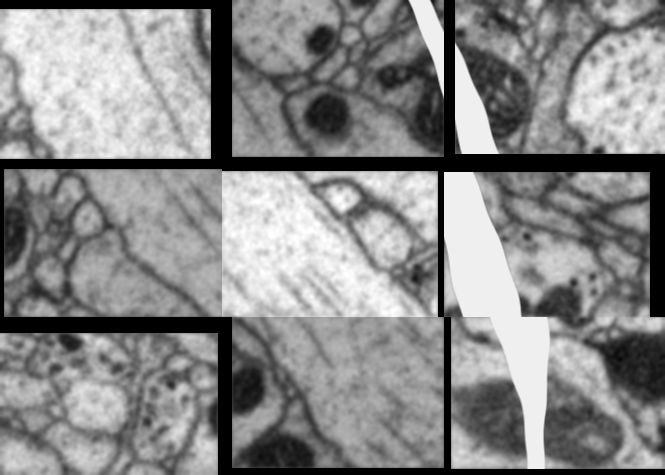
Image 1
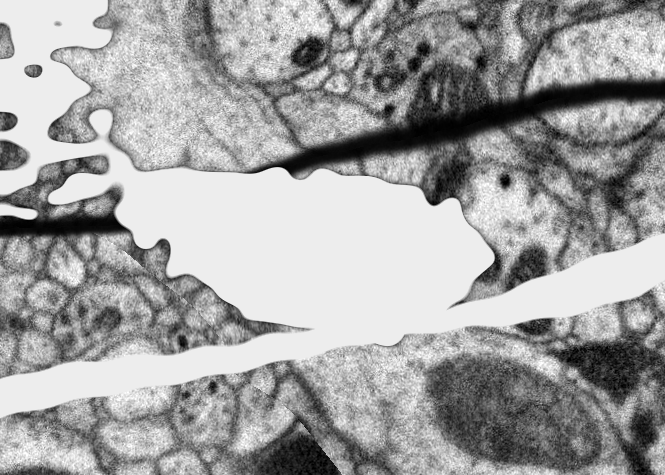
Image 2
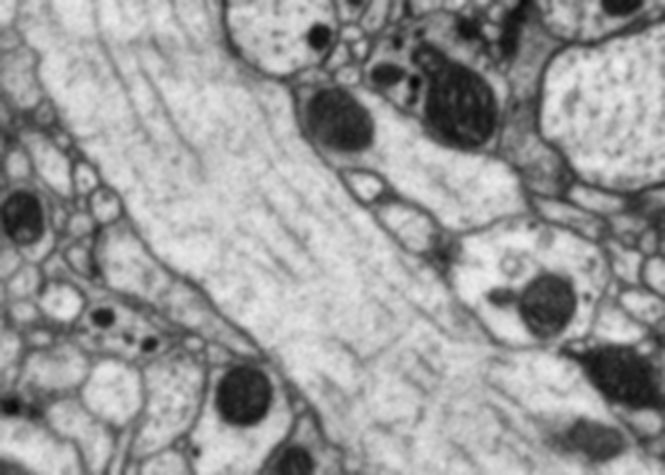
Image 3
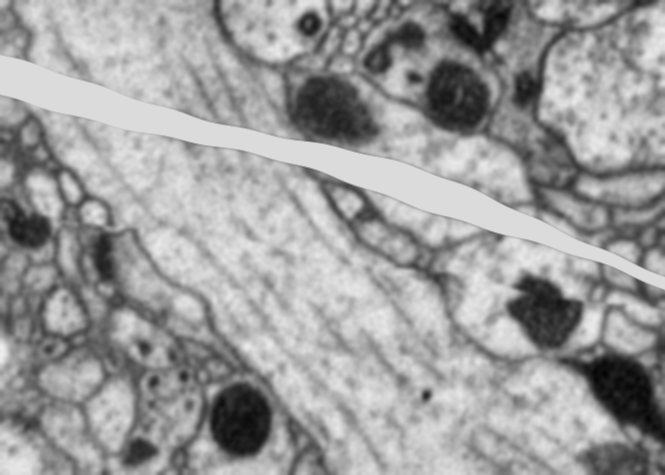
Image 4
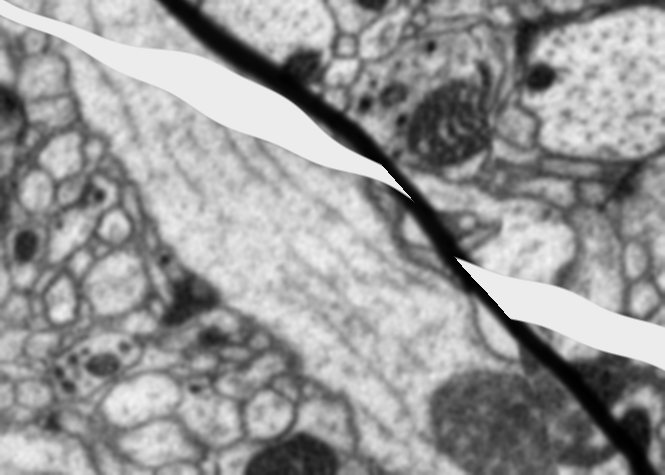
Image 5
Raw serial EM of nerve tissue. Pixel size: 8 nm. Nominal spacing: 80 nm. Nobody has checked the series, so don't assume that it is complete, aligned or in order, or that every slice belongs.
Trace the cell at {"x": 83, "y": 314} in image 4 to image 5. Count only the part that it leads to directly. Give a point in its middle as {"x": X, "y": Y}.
{"x": 62, "y": 298}

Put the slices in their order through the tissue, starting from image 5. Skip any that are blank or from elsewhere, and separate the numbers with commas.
5, 2, 1, 3, 4

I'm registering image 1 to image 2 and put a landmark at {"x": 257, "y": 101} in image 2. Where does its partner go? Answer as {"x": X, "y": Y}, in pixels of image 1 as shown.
{"x": 261, "y": 102}

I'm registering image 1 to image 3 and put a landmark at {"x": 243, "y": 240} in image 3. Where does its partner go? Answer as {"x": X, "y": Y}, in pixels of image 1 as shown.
{"x": 222, "y": 256}

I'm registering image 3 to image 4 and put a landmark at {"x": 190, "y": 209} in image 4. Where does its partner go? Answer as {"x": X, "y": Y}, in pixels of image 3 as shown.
{"x": 203, "y": 202}

